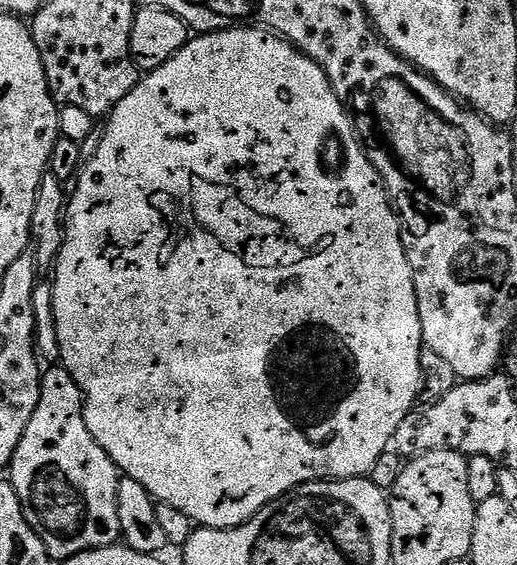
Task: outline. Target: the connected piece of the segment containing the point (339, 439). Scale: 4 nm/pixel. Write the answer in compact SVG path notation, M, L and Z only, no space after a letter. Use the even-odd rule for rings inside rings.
M254 24L235 26L233 30L217 30L211 34L200 34L191 37L189 42L168 60L168 64L160 64L160 68L143 73L137 84L116 104L104 122L104 140L100 140L100 148L96 148L96 156L85 159L80 173L73 183L72 193L69 195L64 221L66 235L64 244L58 253L58 261L52 267L54 282L54 319L56 320L56 336L60 340L58 358L63 370L67 370L82 389L82 411L84 420L88 424L88 432L108 452L108 456L118 465L119 471L125 477L137 480L144 484L155 503L172 504L172 508L180 508L184 516L188 516L195 527L208 530L231 530L243 526L256 512L260 512L270 502L275 502L289 490L296 489L309 482L325 482L340 478L364 478L373 475L382 453L394 441L396 428L404 424L404 416L408 416L415 409L422 392L422 365L420 356L424 349L422 329L420 328L420 312L416 304L416 288L414 287L414 273L408 264L406 249L402 247L402 223L398 221L397 213L386 193L386 186L382 183L380 172L366 155L363 139L358 138L358 130L353 126L351 115L347 107L336 96L328 76L320 68L320 64L313 62L307 54L303 54L293 44L287 42L280 34L275 34L265 28ZM334 146L336 158L330 160L330 148Z

